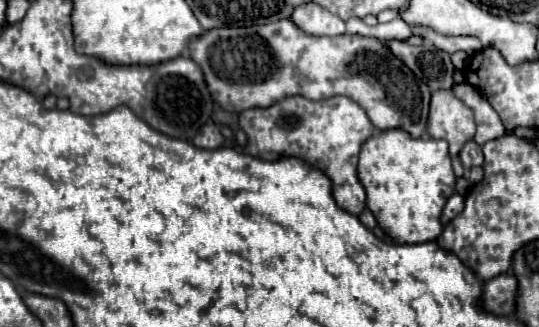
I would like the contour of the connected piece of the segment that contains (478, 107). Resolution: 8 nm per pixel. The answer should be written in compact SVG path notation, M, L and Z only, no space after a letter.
M458 83L454 87L454 93L458 99L462 99L472 111L474 111L474 117L476 117L476 135L474 135L474 141L478 145L484 145L486 141L490 139L498 139L506 133L498 113L492 109L492 105L480 95L480 91L468 83Z

